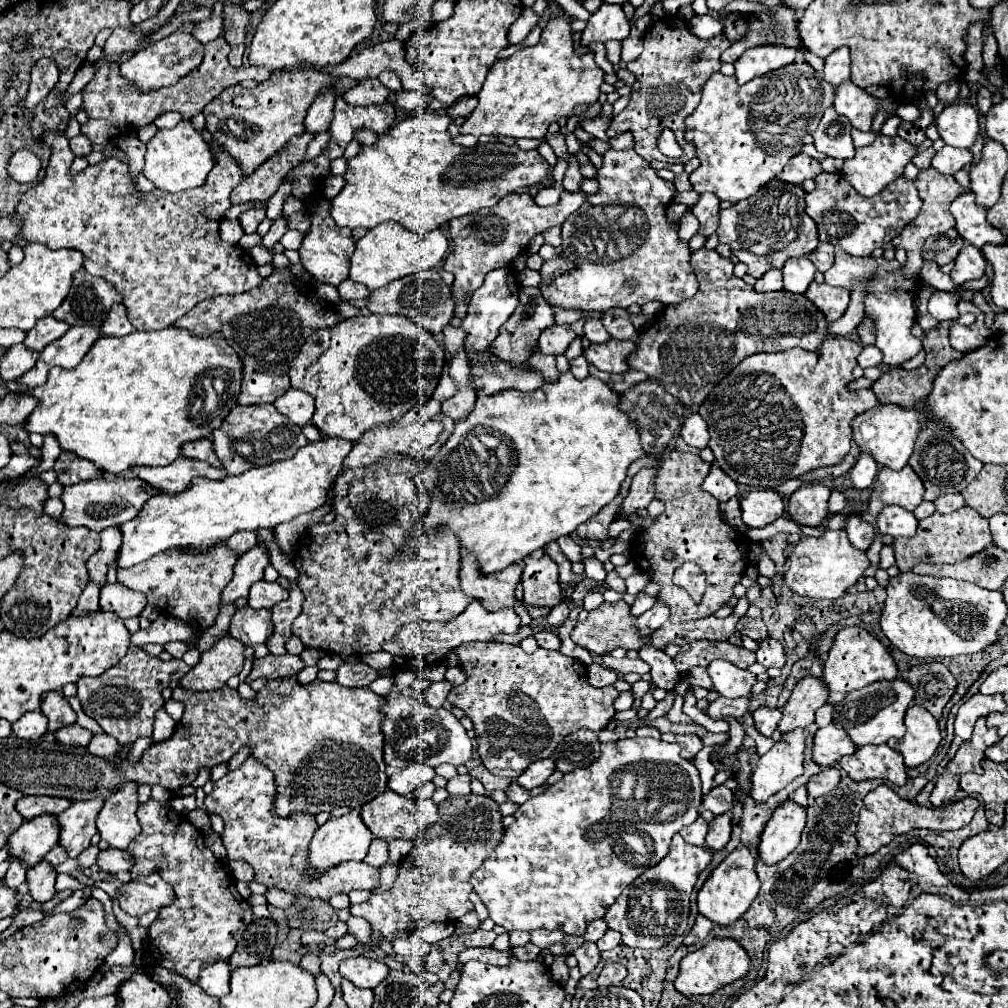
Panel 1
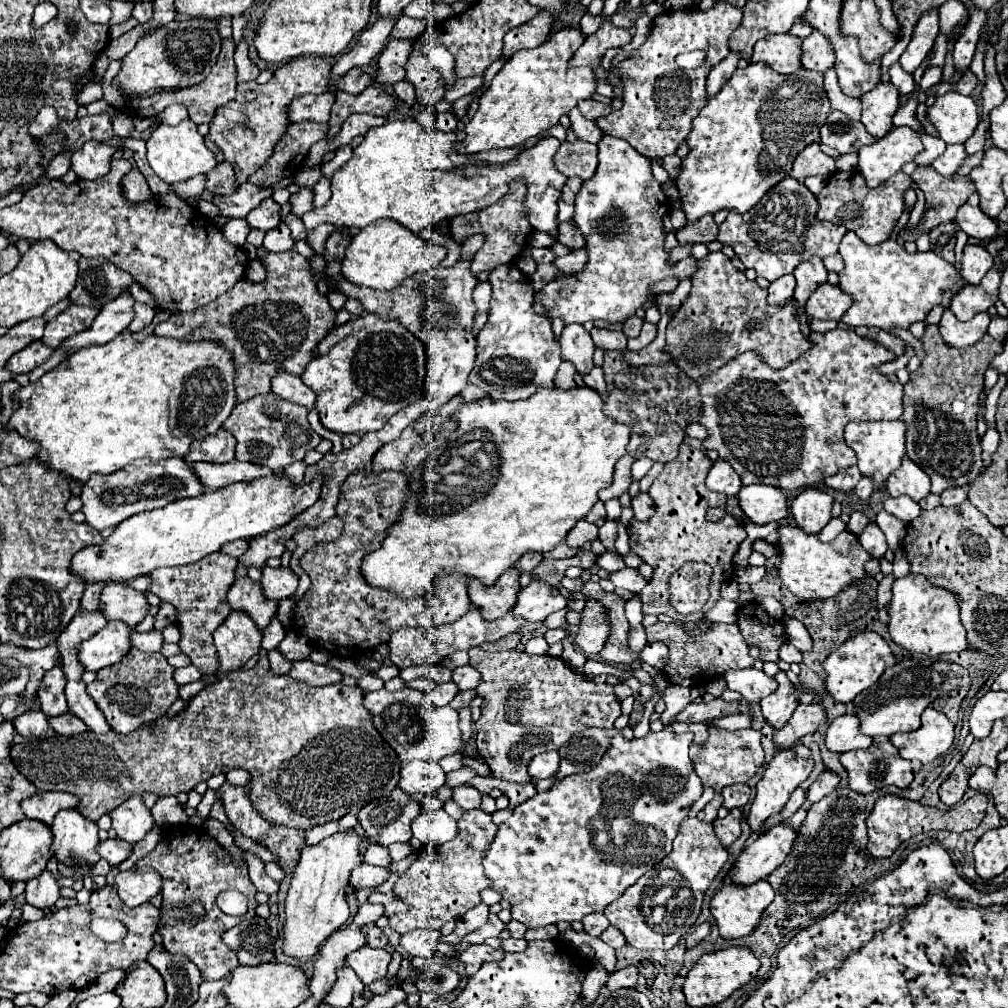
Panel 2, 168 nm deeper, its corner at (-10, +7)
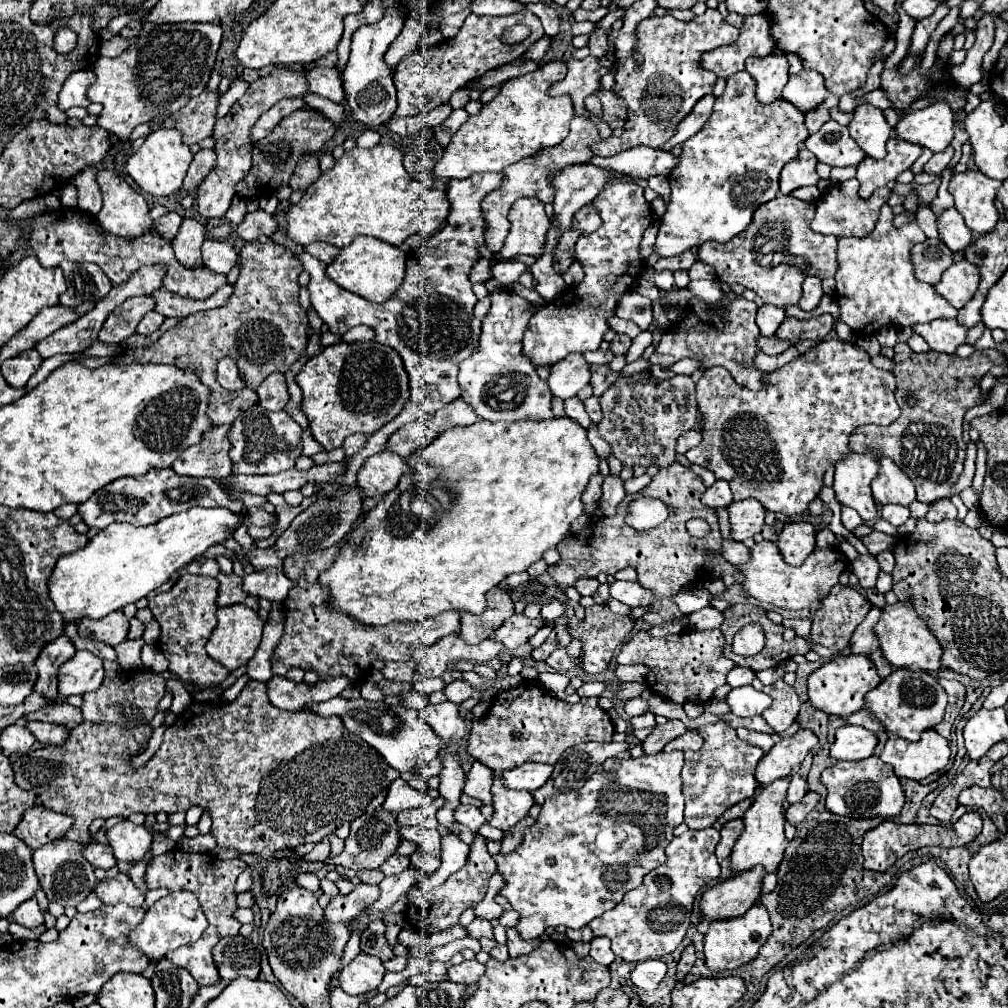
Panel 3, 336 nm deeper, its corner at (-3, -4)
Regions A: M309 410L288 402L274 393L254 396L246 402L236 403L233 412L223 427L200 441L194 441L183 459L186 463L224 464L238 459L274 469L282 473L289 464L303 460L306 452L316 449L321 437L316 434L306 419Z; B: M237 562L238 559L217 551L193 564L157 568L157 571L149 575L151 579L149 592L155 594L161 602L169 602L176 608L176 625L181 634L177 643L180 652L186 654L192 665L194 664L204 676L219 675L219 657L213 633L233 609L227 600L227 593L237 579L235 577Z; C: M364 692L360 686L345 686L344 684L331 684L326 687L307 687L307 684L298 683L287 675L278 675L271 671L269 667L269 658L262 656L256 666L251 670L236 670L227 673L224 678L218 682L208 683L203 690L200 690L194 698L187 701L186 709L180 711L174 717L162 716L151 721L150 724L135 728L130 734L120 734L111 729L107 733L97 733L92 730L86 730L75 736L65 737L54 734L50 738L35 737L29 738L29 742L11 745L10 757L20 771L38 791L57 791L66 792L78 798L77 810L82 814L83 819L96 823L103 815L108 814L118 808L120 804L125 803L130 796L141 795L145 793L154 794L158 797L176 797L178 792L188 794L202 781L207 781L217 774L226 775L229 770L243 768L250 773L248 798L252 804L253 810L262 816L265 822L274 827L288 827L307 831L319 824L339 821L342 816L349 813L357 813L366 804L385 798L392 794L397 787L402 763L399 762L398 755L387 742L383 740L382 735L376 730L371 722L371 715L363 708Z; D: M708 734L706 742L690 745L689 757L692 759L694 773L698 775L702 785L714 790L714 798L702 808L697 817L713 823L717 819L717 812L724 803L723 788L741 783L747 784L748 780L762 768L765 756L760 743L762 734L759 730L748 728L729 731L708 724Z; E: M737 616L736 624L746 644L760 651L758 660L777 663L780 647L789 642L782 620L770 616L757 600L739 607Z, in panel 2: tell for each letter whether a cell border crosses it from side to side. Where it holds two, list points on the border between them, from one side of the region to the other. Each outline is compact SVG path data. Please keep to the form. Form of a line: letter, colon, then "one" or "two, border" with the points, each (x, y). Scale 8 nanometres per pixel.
A: two, border (222, 427), (236, 442), (234, 449), (235, 458)
B: one
C: one
D: one
E: one

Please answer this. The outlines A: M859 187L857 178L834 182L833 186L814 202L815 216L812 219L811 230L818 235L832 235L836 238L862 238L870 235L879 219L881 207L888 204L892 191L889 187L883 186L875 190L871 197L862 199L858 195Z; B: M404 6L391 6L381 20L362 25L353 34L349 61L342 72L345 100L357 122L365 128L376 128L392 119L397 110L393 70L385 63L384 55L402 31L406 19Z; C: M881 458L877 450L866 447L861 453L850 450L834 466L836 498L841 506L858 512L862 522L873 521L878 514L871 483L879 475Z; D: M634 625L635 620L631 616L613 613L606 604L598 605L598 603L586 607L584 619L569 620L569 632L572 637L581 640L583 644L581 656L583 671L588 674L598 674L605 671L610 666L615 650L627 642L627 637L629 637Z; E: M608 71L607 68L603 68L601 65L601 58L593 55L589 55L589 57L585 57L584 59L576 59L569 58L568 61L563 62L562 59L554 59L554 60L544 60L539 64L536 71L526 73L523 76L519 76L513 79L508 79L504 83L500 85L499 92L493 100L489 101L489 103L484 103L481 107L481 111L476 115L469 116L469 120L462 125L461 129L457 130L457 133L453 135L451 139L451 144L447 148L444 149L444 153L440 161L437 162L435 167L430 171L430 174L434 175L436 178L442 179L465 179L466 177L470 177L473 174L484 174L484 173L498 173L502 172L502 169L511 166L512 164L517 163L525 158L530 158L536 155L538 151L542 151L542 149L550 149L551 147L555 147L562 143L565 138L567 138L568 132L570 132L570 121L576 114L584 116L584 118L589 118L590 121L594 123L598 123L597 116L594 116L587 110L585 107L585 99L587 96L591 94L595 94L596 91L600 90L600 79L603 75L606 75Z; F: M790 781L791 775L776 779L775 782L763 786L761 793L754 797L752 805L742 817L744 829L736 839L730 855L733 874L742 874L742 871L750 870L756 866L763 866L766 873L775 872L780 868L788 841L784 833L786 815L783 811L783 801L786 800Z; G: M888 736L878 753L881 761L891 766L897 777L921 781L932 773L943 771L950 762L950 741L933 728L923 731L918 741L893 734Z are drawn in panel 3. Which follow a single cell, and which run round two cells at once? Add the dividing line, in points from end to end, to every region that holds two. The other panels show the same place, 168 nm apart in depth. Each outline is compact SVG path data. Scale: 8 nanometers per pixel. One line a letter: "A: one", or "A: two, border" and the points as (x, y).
A: one
B: one
C: one
D: one
E: two, border (566, 62), (565, 75), (548, 91), (552, 95), (565, 93), (571, 100), (575, 114)
F: one
G: one

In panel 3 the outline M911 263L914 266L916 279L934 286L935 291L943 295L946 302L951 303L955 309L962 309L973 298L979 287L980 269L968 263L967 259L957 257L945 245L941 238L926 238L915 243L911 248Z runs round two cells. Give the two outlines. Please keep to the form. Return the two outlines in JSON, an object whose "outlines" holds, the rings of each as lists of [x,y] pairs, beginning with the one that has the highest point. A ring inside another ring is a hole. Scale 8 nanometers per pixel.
{"outlines":[[[[926,238],[911,248],[911,263],[916,279],[935,285],[945,270],[954,263],[956,255],[941,238]]],[[[957,257],[951,267],[945,270],[939,283],[934,285],[934,289],[958,310],[973,298],[979,282],[980,269],[968,263],[967,259]]]]}

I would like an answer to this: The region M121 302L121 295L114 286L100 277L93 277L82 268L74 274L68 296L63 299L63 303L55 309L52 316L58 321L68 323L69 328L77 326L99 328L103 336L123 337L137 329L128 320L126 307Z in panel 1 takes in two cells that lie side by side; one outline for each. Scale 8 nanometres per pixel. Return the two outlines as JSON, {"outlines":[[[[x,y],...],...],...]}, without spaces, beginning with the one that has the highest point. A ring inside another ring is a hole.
{"outlines":[[[[85,269],[74,274],[68,296],[52,313],[54,319],[71,327],[101,328],[109,308],[121,303],[120,293],[108,281],[93,277]]],[[[115,303],[112,308],[109,308],[109,313],[105,316],[100,330],[103,336],[123,337],[137,329],[128,320],[126,307],[122,303]]]]}

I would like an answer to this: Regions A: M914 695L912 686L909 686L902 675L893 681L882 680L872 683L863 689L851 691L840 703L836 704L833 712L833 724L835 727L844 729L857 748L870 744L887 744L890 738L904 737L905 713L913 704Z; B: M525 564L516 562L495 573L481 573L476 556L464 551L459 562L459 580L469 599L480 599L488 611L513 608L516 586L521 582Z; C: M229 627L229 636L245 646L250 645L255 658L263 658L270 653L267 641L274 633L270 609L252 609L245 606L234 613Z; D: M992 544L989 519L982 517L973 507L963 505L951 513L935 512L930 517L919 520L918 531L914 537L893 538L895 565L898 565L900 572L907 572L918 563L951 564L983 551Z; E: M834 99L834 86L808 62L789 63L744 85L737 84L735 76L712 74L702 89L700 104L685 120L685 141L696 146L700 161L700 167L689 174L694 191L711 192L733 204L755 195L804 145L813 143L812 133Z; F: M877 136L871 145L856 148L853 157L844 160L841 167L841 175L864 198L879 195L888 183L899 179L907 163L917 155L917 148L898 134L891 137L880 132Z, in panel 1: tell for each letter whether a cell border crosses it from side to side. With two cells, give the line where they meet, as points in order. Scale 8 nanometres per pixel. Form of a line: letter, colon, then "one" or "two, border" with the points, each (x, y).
A: one
B: one
C: one
D: one
E: one
F: one

